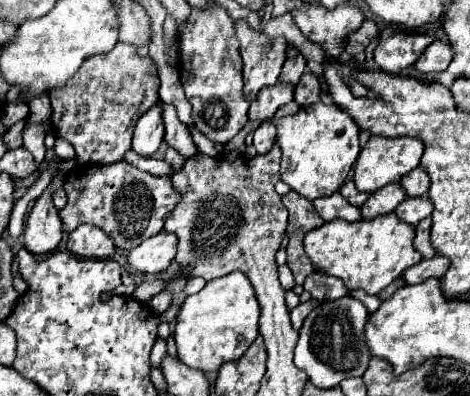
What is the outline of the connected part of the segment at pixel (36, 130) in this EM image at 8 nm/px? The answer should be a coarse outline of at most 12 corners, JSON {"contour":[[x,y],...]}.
{"contour":[[49,124],[25,126],[23,147],[33,155],[37,167],[45,158],[44,139]]}

